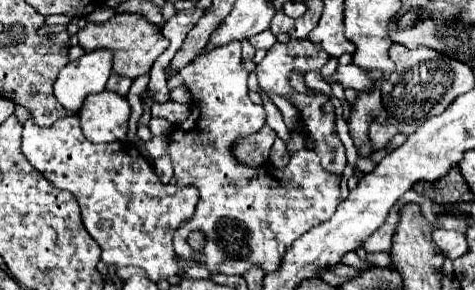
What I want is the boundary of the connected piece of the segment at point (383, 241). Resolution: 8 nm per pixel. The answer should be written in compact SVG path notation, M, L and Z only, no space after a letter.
M391 210L387 220L383 222L383 226L377 228L367 240L363 240L361 248L367 250L367 252L389 252L391 236L395 232L395 226L397 226L397 212Z

